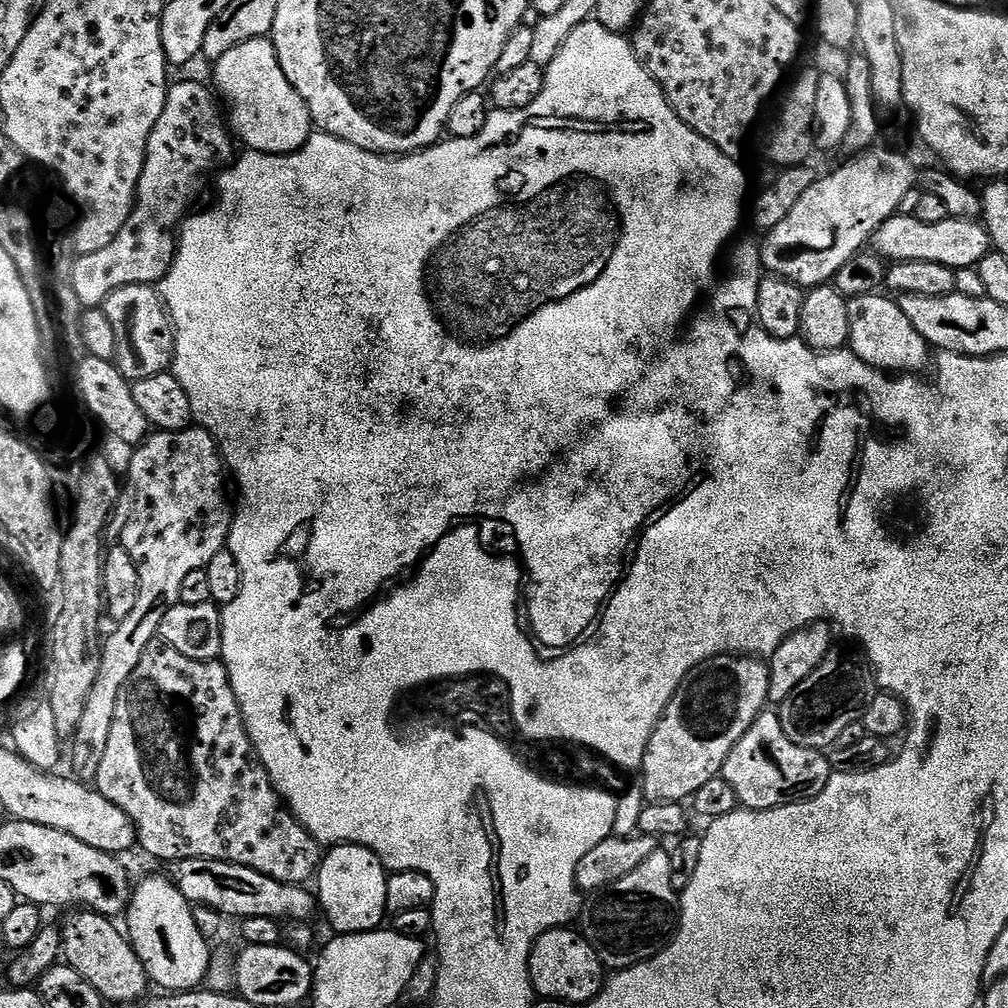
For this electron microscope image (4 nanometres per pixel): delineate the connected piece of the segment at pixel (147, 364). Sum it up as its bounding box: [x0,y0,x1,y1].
[102,284,176,382]

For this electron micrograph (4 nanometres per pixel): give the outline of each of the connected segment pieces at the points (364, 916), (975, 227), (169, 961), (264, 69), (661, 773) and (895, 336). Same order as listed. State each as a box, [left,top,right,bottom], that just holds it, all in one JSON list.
[[314,844,388,935],[870,216,993,269],[126,875,210,993],[213,37,314,155],[642,655,768,804],[847,294,930,374]]

